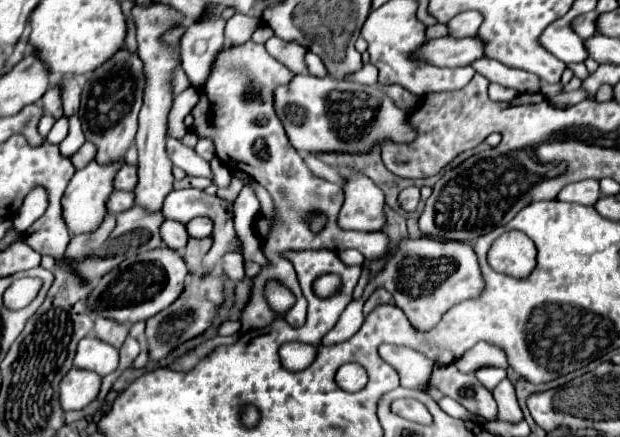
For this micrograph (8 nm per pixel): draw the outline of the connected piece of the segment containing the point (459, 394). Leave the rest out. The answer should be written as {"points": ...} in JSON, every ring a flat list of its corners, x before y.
{"points":[[435,364,429,388,439,388,445,396,451,396,469,412,483,416,485,420,497,418,497,402,493,394,475,378,475,374,459,372,455,364]]}

